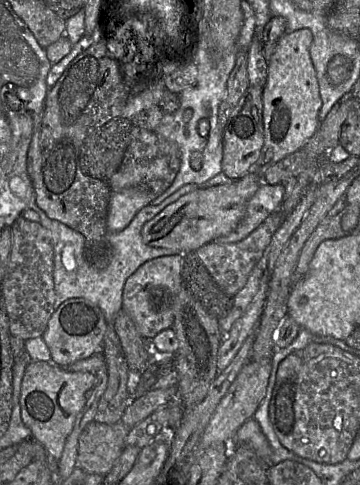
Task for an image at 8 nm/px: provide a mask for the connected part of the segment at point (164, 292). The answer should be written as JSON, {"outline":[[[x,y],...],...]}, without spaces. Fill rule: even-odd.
{"outline":[[[178,254],[154,258],[141,265],[125,282],[122,310],[147,341],[173,325],[174,304],[182,289],[182,264],[183,256]]]}

